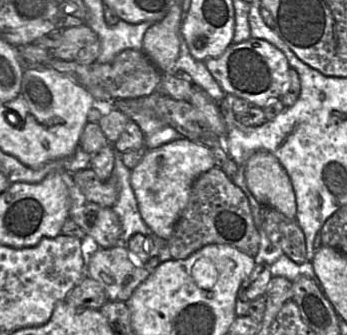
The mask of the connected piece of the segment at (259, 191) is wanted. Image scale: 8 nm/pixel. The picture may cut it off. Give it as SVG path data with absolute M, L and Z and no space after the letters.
M261 150L248 159L245 181L260 205L273 207L295 219L297 205L290 177L272 153Z

